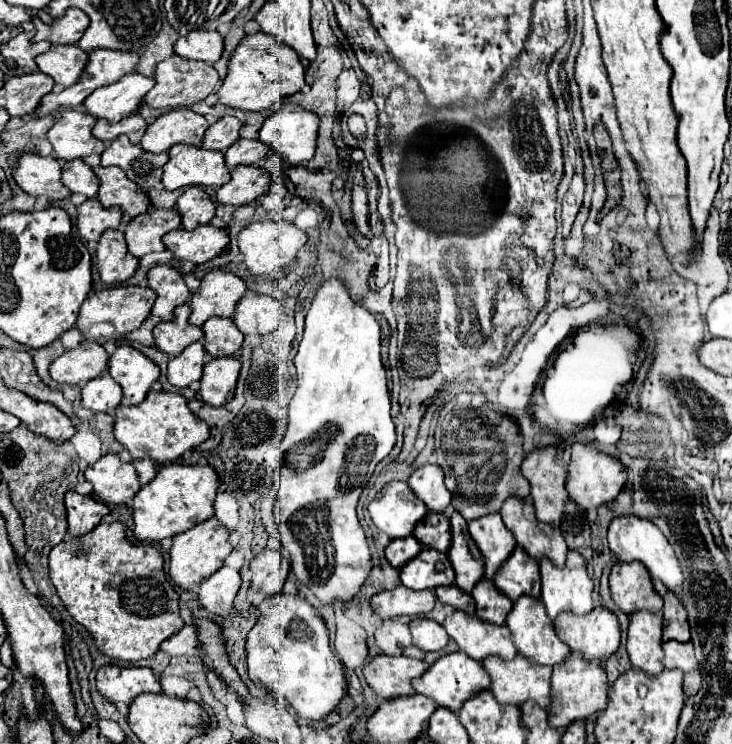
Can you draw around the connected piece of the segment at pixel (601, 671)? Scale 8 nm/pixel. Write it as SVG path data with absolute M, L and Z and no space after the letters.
M571 652L569 660L553 666L551 678L551 706L549 706L549 724L553 728L565 728L567 724L591 716L607 708L607 674L603 664L593 664L585 660L579 652Z

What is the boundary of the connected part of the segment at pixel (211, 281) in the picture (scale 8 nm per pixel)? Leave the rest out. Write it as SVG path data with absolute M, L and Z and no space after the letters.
M211 270L203 276L199 290L191 300L189 324L203 326L211 316L233 316L235 304L247 292L245 282L227 270Z

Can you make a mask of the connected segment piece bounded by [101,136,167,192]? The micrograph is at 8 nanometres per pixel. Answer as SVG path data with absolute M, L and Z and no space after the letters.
M117 136L101 154L101 166L119 166L127 174L127 178L145 192L161 180L161 168L165 162L165 152L149 154L141 146L131 144L127 136Z

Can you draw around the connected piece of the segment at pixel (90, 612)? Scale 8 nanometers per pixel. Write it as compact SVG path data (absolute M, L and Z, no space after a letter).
M71 490L65 494L65 506L67 506L69 534L81 538L67 538L51 550L49 576L67 612L93 636L99 652L125 662L137 662L141 658L153 656L163 640L171 638L185 626L179 614L179 594L173 590L163 572L161 552L153 544L135 544L135 546L129 544L125 538L125 524L101 522L101 518L109 514L109 506L91 496L81 496L75 490Z

